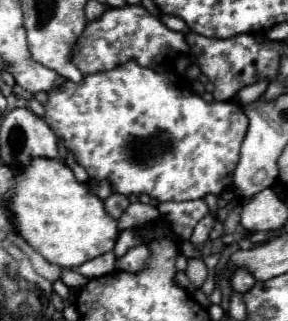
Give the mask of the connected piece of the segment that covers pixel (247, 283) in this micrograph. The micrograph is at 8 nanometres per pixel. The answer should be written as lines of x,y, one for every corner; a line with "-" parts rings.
237,269
235,275
233,275
233,279
231,279
231,283
233,283
235,291
245,293
245,291
249,291
255,285
255,277
247,269

